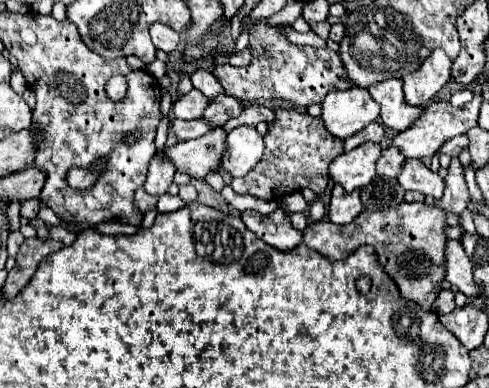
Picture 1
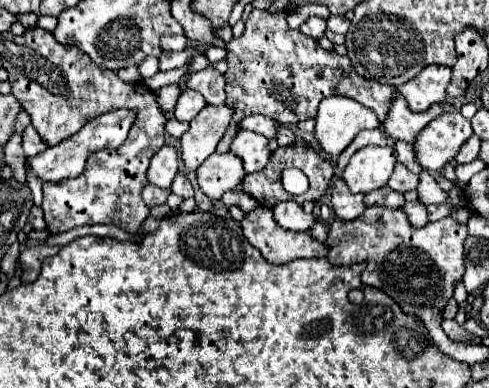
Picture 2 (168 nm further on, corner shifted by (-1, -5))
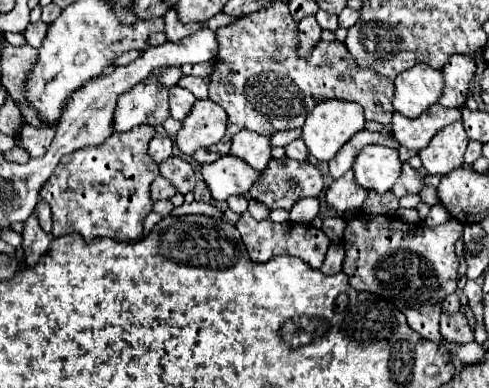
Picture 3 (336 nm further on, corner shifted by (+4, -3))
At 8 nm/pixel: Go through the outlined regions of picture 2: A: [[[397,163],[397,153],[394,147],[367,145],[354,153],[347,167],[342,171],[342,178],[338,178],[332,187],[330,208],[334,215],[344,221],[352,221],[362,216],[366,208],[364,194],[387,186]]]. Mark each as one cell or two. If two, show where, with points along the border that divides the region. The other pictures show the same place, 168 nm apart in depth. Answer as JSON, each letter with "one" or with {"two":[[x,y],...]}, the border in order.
{"A":{"two":[[342,177],[352,192],[364,193]]}}

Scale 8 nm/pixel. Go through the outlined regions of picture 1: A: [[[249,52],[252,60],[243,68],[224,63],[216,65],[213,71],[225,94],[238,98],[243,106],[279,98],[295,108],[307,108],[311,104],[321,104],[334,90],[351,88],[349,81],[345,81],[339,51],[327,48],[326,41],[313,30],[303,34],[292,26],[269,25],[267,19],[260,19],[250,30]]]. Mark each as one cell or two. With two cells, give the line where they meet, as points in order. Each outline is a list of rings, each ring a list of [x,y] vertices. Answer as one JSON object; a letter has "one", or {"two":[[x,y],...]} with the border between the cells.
{"A":{"two":[[280,26],[278,28],[280,32],[292,43],[299,46],[325,47]]}}

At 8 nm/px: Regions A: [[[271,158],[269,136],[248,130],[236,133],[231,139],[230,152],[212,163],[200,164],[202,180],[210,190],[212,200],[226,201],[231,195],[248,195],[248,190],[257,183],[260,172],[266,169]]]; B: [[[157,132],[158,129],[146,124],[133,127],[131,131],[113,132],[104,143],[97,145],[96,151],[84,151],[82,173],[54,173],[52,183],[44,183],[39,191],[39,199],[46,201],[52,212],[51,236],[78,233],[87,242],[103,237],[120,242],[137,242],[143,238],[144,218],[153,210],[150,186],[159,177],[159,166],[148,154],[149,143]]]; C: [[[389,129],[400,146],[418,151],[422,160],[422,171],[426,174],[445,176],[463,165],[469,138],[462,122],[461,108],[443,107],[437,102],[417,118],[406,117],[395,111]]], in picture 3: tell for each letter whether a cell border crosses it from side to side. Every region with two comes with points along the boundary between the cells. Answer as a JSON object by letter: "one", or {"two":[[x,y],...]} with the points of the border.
{"A":{"two":[[228,154],[237,156],[259,172]]},"B":"one","C":{"two":[[461,120],[455,120],[443,126],[425,146],[417,150]]}}

